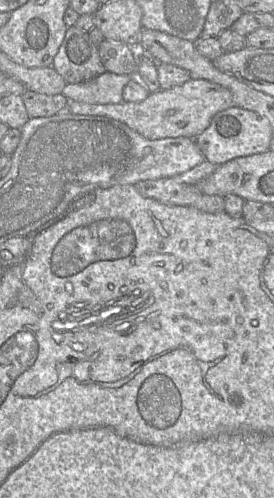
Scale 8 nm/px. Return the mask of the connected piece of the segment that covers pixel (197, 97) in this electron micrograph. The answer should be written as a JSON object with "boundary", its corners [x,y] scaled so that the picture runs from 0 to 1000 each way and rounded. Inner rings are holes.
{"boundary":[[[697,157],[657,173],[547,187],[515,205],[434,209],[318,209],[248,201],[245,221],[266,229],[387,233],[449,245],[544,281],[686,275],[712,281],[766,251],[777,233],[854,213],[843,185],[788,167]]]}

